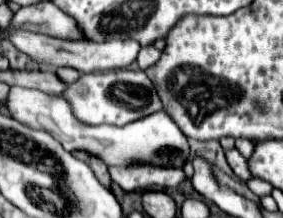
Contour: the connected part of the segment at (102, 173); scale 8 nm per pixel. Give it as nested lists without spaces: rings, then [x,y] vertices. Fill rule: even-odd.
[[[73,151],[73,155],[75,155],[77,159],[81,159],[81,161],[85,161],[85,163],[93,169],[95,177],[97,177],[107,189],[111,189],[111,177],[109,177],[107,165],[103,165],[99,159],[95,159],[93,155],[87,155],[87,153],[83,153],[83,151]]]

